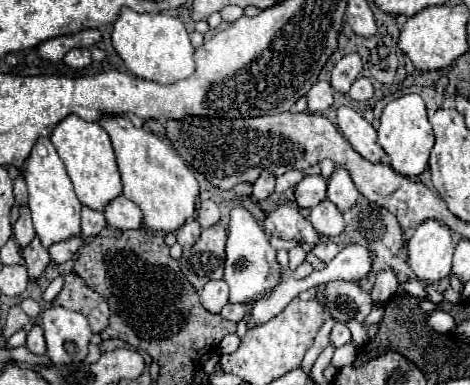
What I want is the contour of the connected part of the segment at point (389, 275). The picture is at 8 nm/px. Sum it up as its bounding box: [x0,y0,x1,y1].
[371,270,397,304]

